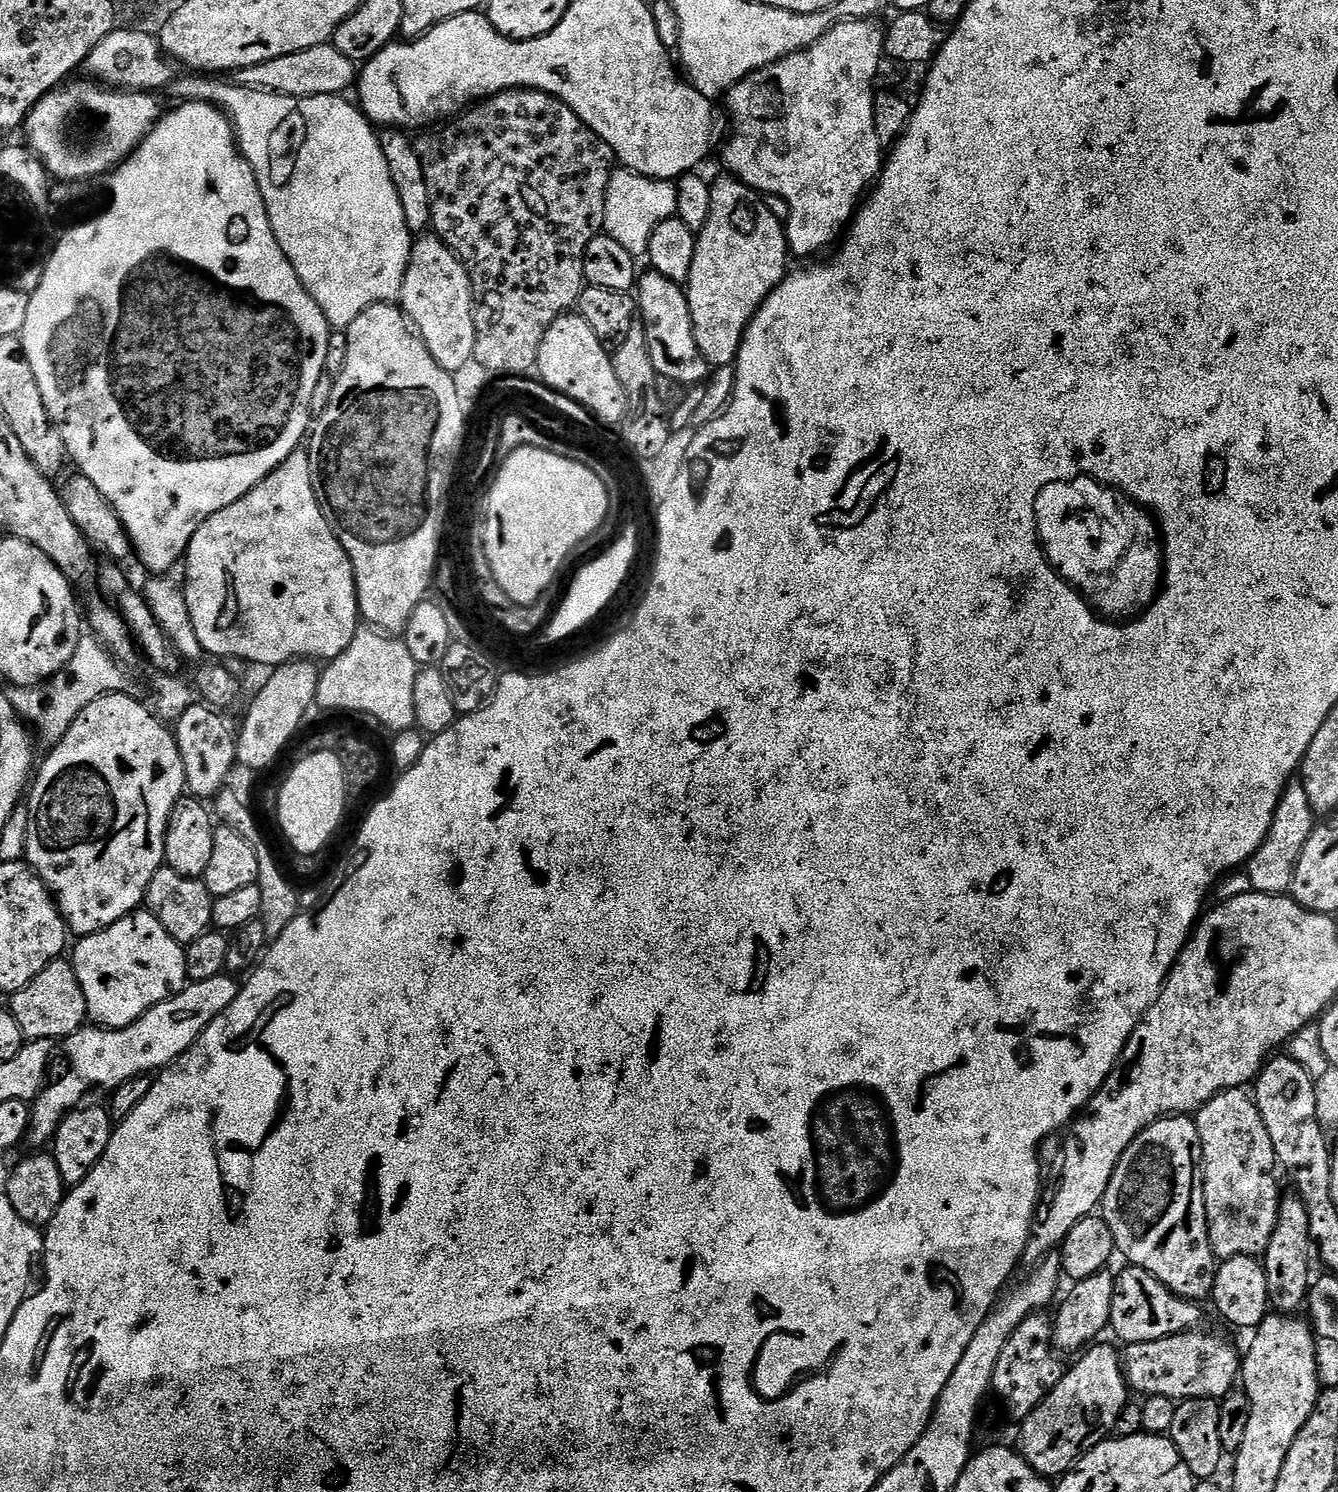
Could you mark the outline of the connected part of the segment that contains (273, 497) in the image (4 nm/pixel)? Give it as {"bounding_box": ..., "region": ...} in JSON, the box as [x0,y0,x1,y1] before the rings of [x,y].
{"bounding_box":[183,454,362,665],"region":[[[307,454],[286,458],[241,500],[206,518],[188,544],[183,568],[190,621],[198,642],[212,658],[233,656],[272,665],[305,658],[327,662],[350,646],[362,624],[352,563],[318,502]]]}

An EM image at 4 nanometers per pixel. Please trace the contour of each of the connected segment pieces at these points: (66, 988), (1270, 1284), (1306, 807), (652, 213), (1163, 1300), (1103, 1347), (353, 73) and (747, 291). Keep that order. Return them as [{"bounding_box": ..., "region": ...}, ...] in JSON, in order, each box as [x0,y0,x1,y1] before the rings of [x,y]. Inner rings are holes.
[{"bounding_box":[10,959,88,1041],"region":[[[71,959],[52,960],[22,990],[11,993],[10,1011],[22,1026],[22,1034],[28,1040],[63,1041],[64,1037],[74,1034],[85,1027],[88,1020],[86,994],[82,994],[82,986],[78,982],[78,974],[72,968]]]},{"bounding_box":[1262,1194,1314,1314],"region":[[[1297,1194],[1285,1195],[1280,1201],[1278,1222],[1274,1228],[1274,1234],[1270,1234],[1270,1246],[1266,1246],[1262,1263],[1266,1270],[1266,1286],[1268,1287],[1269,1305],[1280,1314],[1296,1314],[1299,1308],[1305,1307],[1309,1299],[1309,1289],[1313,1285],[1312,1260],[1314,1264],[1314,1245],[1310,1234],[1310,1214],[1306,1212],[1306,1206],[1302,1198]]]},{"bounding_box":[1246,780,1316,896],"region":[[[1293,780],[1284,788],[1283,796],[1278,802],[1274,822],[1258,850],[1248,859],[1246,873],[1251,891],[1265,892],[1271,896],[1287,893],[1294,882],[1294,870],[1298,858],[1309,841],[1310,834],[1316,825],[1316,813],[1310,806],[1303,781]]]},{"bounding_box":[604,170,676,257],"region":[[[627,170],[613,171],[606,194],[604,232],[610,238],[614,238],[614,242],[626,246],[626,250],[630,250],[632,256],[647,257],[650,234],[654,234],[654,226],[658,226],[658,222],[666,222],[666,218],[674,215],[676,215],[675,183],[651,180],[639,176],[637,172]]]},{"bounding_box":[1110,1266,1204,1345],"region":[[[1135,1266],[1125,1267],[1124,1273],[1116,1276],[1114,1286],[1114,1306],[1110,1306],[1110,1332],[1113,1332],[1121,1345],[1154,1342],[1179,1332],[1195,1329],[1196,1324],[1203,1318],[1204,1312],[1199,1303],[1187,1300],[1171,1292],[1166,1285],[1154,1278],[1146,1270]]]},{"bounding_box":[1018,1343,1130,1476],"region":[[[1093,1343],[1079,1357],[1081,1360],[1065,1371],[1058,1386],[1054,1386],[1047,1398],[1019,1425],[1018,1451],[1039,1476],[1063,1476],[1091,1448],[1116,1431],[1118,1414],[1122,1414],[1130,1402],[1130,1385],[1124,1375],[1121,1349],[1104,1343]]]},{"bounding_box":[235,42,358,96],"region":[[[331,42],[310,46],[310,50],[298,50],[294,54],[282,54],[282,58],[270,58],[270,62],[258,62],[256,66],[239,69],[235,83],[244,88],[259,88],[262,92],[276,92],[280,96],[339,96],[357,83],[358,68],[346,54],[338,54]]]},{"bounding_box":[686,174,790,369],"region":[[[723,174],[717,180],[711,181],[712,193],[710,194],[710,218],[706,218],[706,226],[700,229],[696,238],[696,249],[694,250],[694,266],[690,266],[690,278],[686,285],[688,293],[688,305],[690,306],[690,318],[694,322],[694,340],[698,346],[698,350],[702,350],[702,354],[708,359],[709,365],[713,369],[724,368],[735,365],[736,355],[740,352],[740,343],[744,340],[744,332],[748,328],[750,321],[756,316],[756,311],[764,305],[764,299],[769,296],[773,290],[778,287],[789,275],[788,260],[790,261],[790,249],[788,247],[788,234],[785,225],[774,216],[767,208],[765,201],[762,199],[761,193],[754,191],[750,186],[737,180],[731,174]]]}]

